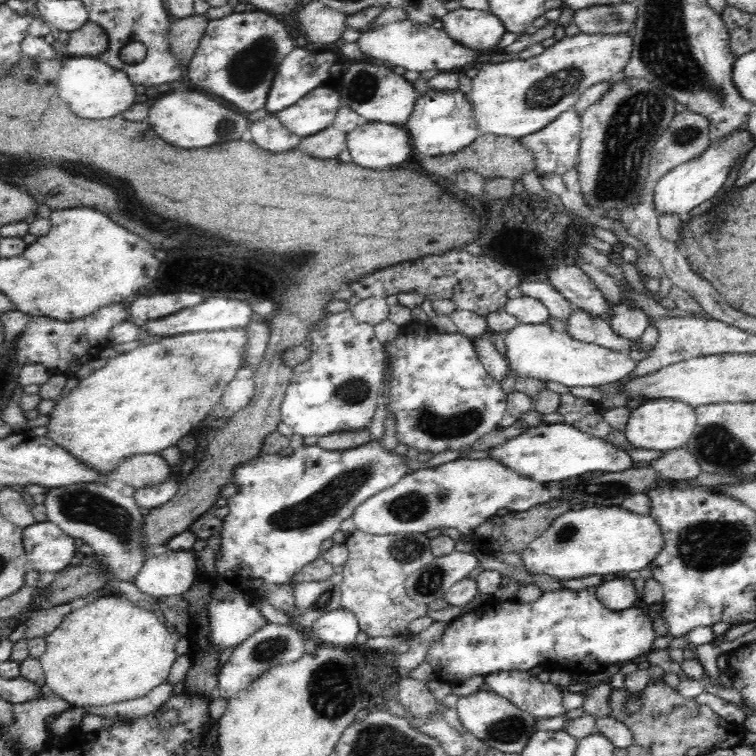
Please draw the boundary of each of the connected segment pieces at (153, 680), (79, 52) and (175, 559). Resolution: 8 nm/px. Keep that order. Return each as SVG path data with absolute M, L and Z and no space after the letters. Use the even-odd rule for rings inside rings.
M116 594L103 596L70 612L44 639L47 645L39 661L45 674L45 685L72 707L102 706L144 696L167 680L177 657L174 651L176 640L154 611L134 606L126 597Z
M86 22L78 30L69 32L68 52L73 57L96 57L98 58L107 50L107 35L100 24Z
M169 550L148 557L133 583L140 592L156 599L183 596L196 582L198 573L196 554Z

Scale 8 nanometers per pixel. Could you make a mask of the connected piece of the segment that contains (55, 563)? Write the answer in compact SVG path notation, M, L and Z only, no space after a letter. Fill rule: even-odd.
M36 522L23 530L23 545L26 549L26 570L60 572L66 568L77 547L74 539L52 522Z

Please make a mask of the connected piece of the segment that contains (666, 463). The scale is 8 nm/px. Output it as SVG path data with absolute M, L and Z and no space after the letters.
M686 447L664 452L658 460L652 460L650 467L662 480L688 481L702 473L696 457Z

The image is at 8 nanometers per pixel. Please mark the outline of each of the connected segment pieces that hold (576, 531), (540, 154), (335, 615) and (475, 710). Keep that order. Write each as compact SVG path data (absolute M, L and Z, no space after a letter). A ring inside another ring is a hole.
M596 506L564 512L553 524L535 540L530 541L521 552L524 568L530 574L547 574L560 580L603 576L617 572L632 572L649 566L650 561L663 547L662 529L647 515L638 515L622 506Z
M570 108L542 130L522 136L521 143L533 149L539 177L547 172L563 176L578 162L581 118Z
M340 608L324 613L306 631L316 642L342 647L354 643L361 630L356 615Z
M478 690L461 696L455 706L458 718L466 730L477 739L484 741L492 749L507 753L519 753L529 744L530 738L537 732L535 716L524 712L508 699L495 692Z

